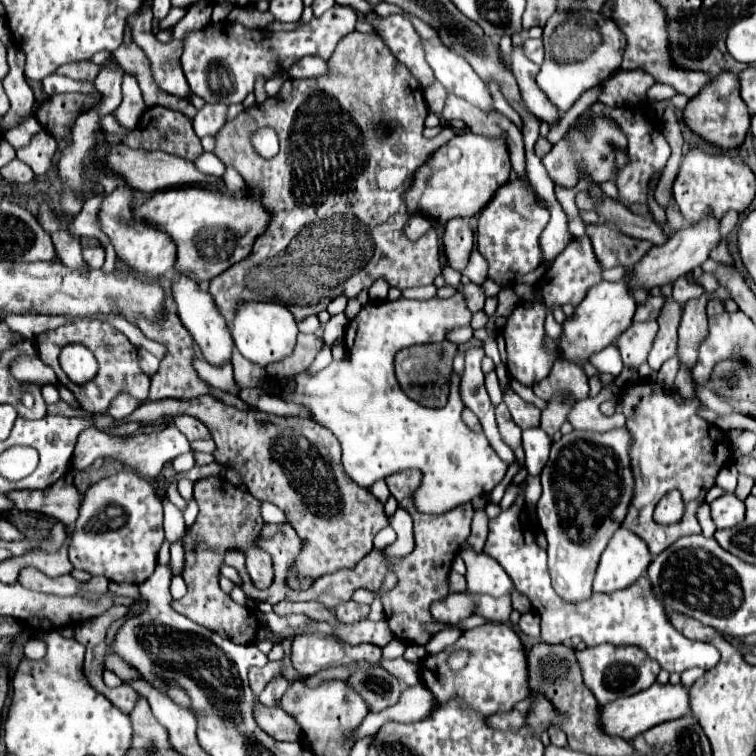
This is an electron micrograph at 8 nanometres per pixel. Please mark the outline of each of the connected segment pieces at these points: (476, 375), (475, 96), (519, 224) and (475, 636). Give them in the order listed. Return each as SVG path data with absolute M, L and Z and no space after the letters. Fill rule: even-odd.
M468 347L466 367L464 367L462 385L460 385L462 399L464 399L466 407L472 409L478 415L478 419L480 419L480 423L484 427L484 435L488 437L488 441L492 443L492 447L496 449L500 459L504 459L510 465L514 461L514 453L500 437L496 417L494 417L494 405L492 405L492 401L490 401L490 397L486 393L486 387L484 387L484 373L480 369L482 357L484 357L482 349Z
M424 41L424 47L426 59L436 79L444 85L448 93L466 99L470 105L482 111L496 111L486 83L476 75L476 71L468 65L464 57L454 55L454 51L448 51L448 47L444 45L432 45Z
M512 179L502 189L496 191L492 201L482 209L478 219L478 251L486 255L488 259L488 277L500 283L508 283L512 273L526 275L528 271L534 271L542 261L542 249L540 249L540 233L550 221L548 209L536 207L536 201L532 199L532 191L520 181ZM506 271L508 277L504 277Z
M486 623L482 627L468 629L446 651L428 655L422 663L422 681L438 703L458 697L462 709L478 711L484 717L498 711L512 711L518 701L524 701L530 695L526 651L520 637L508 623ZM458 649L468 651L470 657L460 671L452 671L448 667L448 657Z

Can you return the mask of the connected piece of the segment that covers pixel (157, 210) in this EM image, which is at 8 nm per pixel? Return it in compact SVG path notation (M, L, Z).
M184 187L152 195L144 205L134 209L134 219L146 221L148 225L168 233L168 237L176 243L174 269L180 275L190 275L202 283L242 261L252 249L256 237L264 231L264 225L268 225L270 215L252 193L244 199L236 199L226 189Z

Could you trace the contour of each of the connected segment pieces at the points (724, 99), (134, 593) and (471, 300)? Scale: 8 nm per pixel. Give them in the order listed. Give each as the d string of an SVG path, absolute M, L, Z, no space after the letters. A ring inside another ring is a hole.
M724 73L724 75L714 77L708 87L704 87L696 97L688 101L688 105L684 107L682 119L692 133L696 133L706 143L718 149L740 147L750 129L750 113L748 113L748 107L744 107L744 101L740 99L738 75Z
M110 583L110 591L116 595L124 595L124 597L140 597L138 585L128 585L128 583Z
M468 283L462 287L462 293L466 297L466 303L468 303L468 309L470 311L480 311L484 307L484 301L486 301L486 293L482 289L482 285L476 285L476 283Z

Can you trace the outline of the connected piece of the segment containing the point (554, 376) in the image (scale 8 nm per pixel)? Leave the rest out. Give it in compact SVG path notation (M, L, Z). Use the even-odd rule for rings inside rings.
M556 359L550 375L544 377L542 381L536 381L532 385L532 391L536 397L550 401L550 397L558 389L570 391L576 399L586 399L588 397L588 377L578 365L568 363L564 359Z

